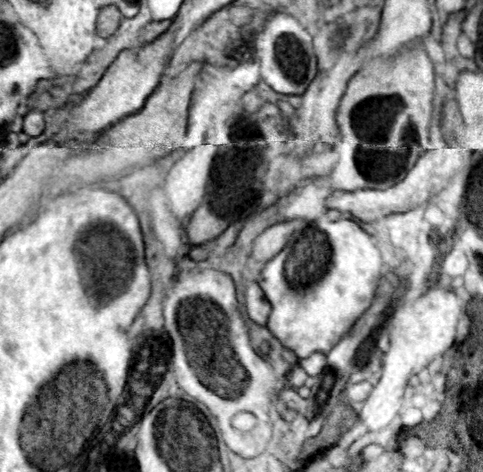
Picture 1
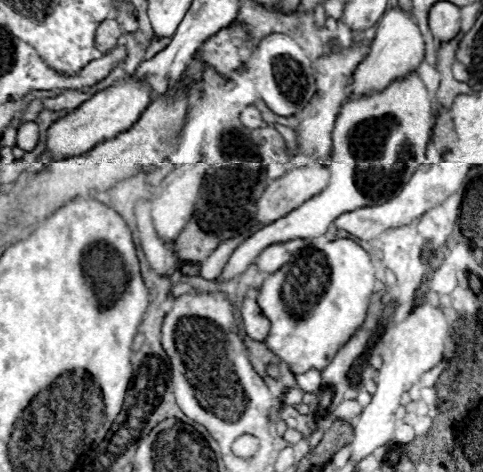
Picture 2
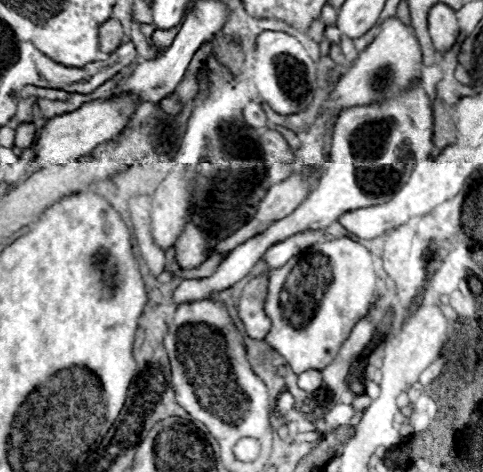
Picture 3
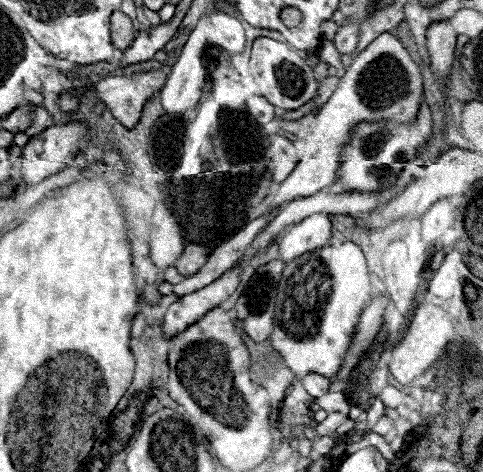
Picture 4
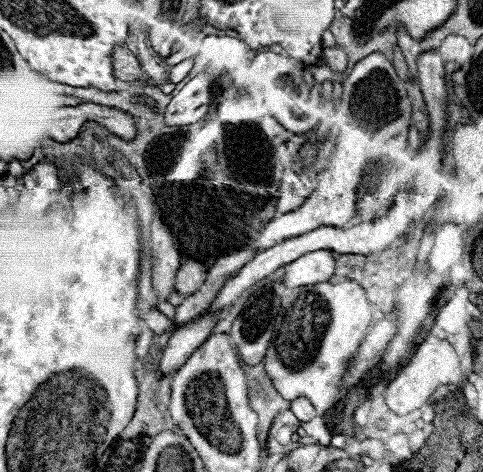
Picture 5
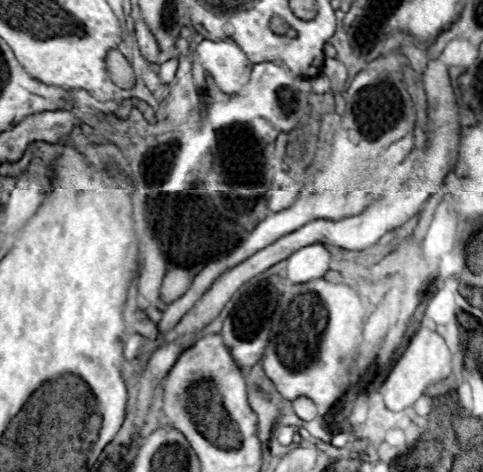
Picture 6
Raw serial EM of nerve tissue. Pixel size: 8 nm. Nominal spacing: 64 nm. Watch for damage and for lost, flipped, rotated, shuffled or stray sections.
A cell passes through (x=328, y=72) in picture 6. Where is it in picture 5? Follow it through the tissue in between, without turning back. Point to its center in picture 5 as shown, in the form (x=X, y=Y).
(x=338, y=58)

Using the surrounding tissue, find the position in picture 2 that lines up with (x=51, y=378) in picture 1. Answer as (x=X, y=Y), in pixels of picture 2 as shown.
(x=46, y=392)

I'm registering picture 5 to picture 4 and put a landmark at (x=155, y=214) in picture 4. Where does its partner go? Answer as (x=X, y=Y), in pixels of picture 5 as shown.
(x=153, y=220)

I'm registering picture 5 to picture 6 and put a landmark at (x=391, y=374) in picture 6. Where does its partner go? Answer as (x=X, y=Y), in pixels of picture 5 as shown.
(x=397, y=378)

